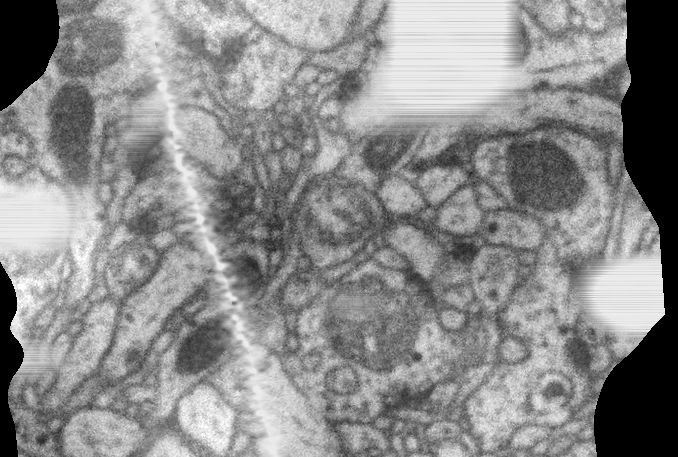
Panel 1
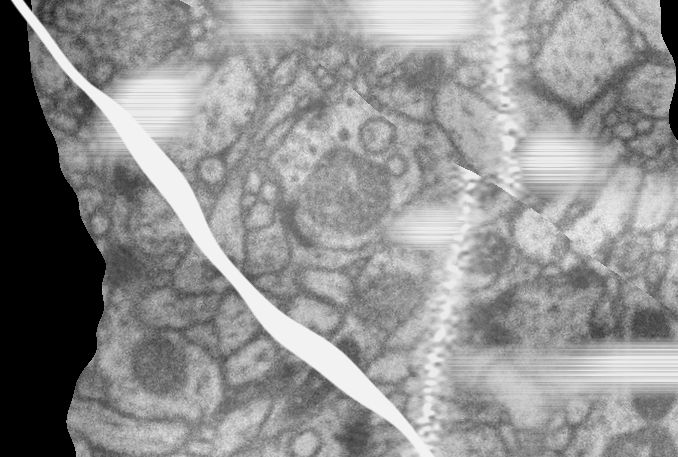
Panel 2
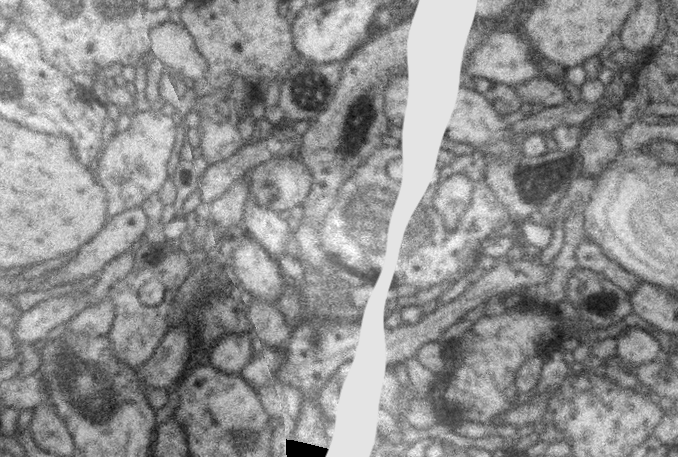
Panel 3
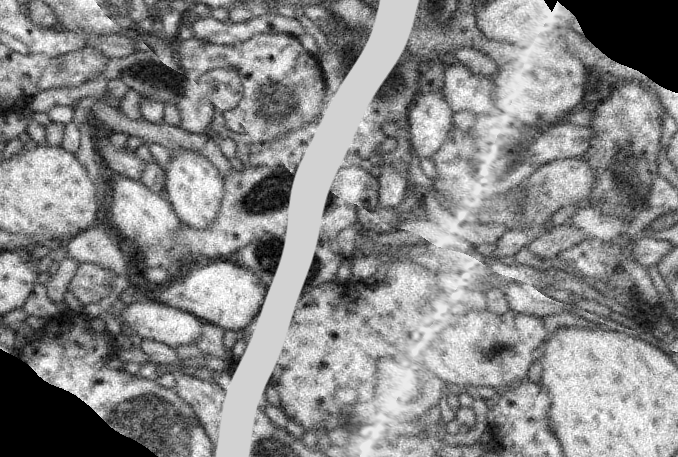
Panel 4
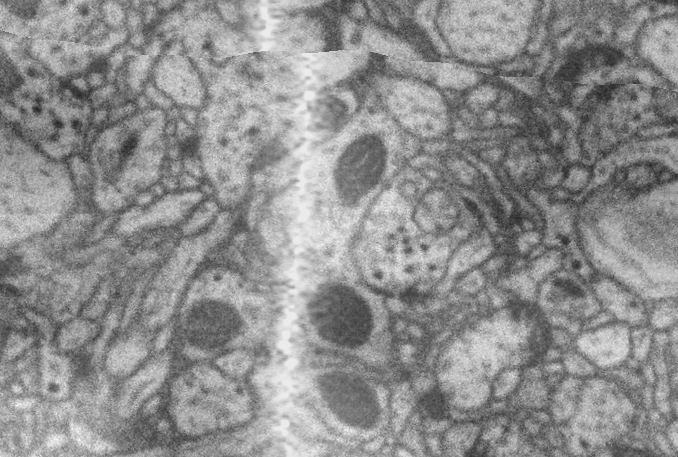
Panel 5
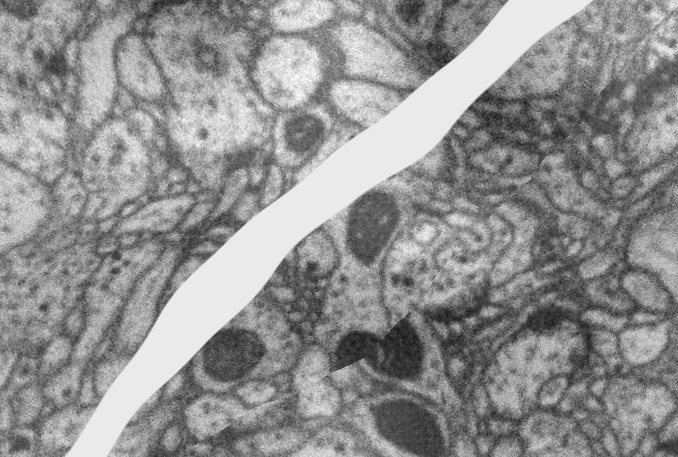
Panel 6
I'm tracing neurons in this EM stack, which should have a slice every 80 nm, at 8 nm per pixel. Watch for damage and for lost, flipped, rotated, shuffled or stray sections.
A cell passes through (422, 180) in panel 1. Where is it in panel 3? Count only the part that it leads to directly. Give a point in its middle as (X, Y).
(231, 355)

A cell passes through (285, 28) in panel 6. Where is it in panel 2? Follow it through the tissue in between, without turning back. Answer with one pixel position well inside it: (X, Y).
(655, 199)

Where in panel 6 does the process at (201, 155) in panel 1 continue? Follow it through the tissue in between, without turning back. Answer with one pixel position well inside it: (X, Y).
(139, 70)

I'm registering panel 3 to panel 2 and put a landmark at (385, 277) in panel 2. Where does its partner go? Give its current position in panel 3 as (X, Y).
(279, 187)

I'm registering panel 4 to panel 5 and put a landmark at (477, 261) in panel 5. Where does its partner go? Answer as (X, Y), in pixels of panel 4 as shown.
(220, 25)

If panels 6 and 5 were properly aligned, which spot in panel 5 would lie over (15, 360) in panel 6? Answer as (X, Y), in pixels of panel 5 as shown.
(22, 348)

